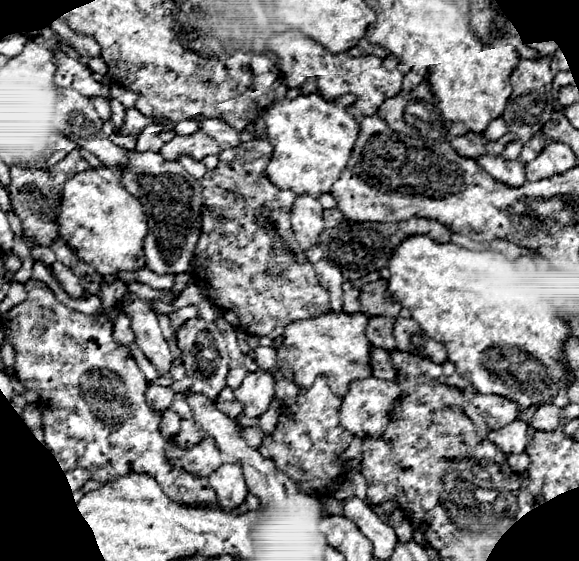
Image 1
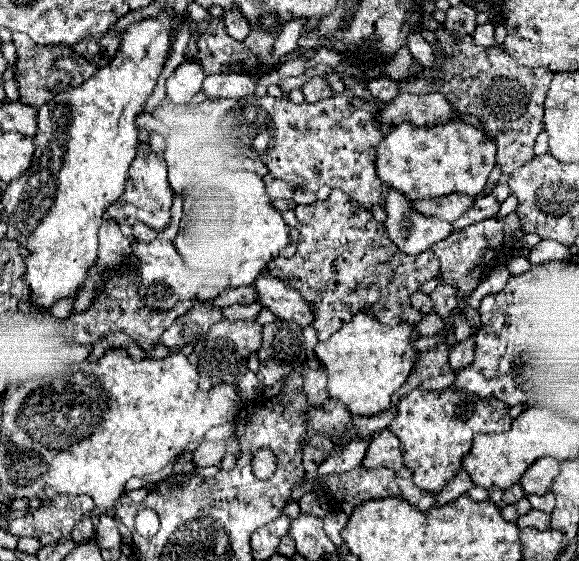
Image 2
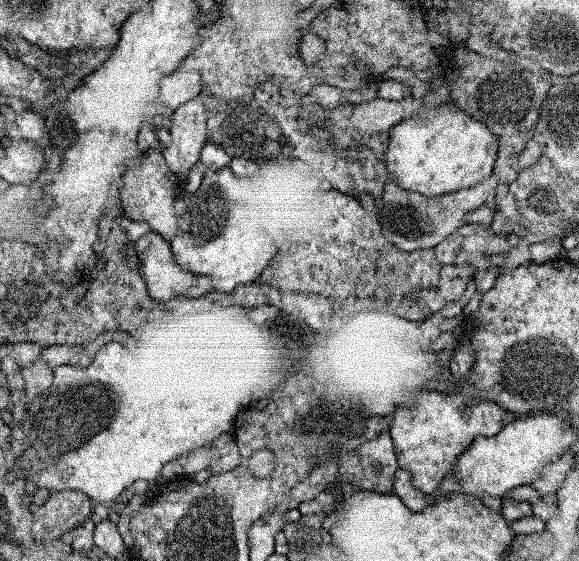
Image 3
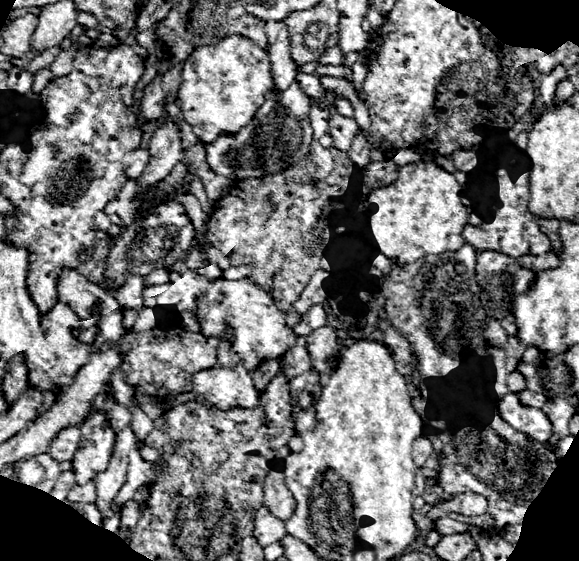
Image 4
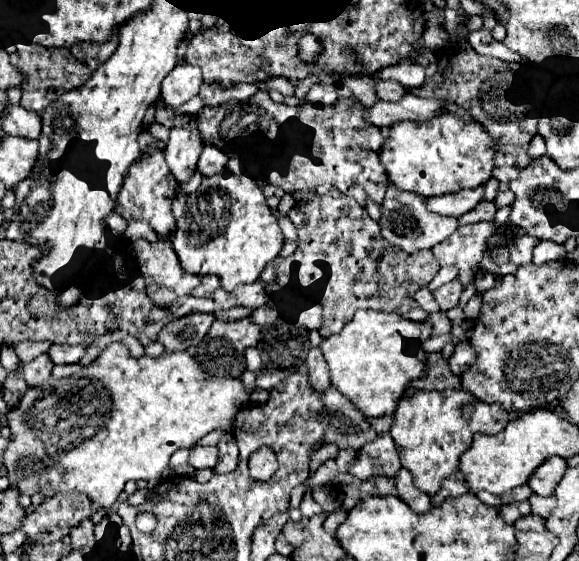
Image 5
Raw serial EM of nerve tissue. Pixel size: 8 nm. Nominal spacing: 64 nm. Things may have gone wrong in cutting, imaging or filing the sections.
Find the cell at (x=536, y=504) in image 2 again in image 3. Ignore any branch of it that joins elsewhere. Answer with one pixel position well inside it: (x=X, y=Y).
(x=545, y=511)

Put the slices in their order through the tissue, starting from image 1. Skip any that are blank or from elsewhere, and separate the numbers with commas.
1, 4, 3, 5, 2

